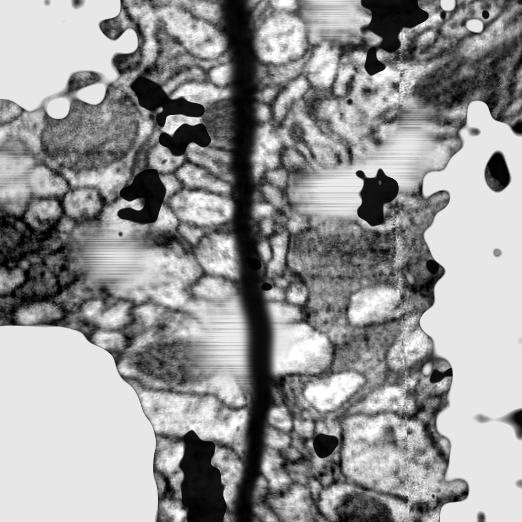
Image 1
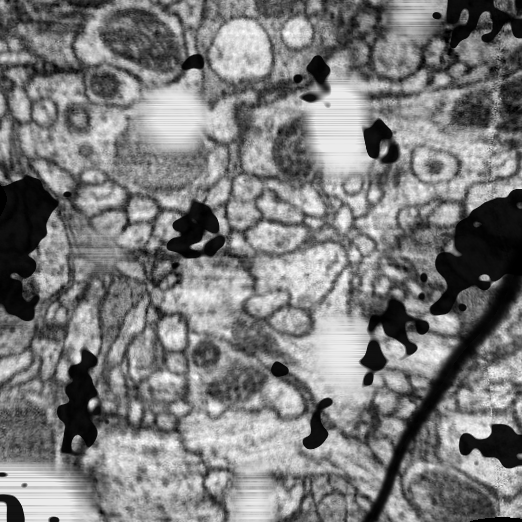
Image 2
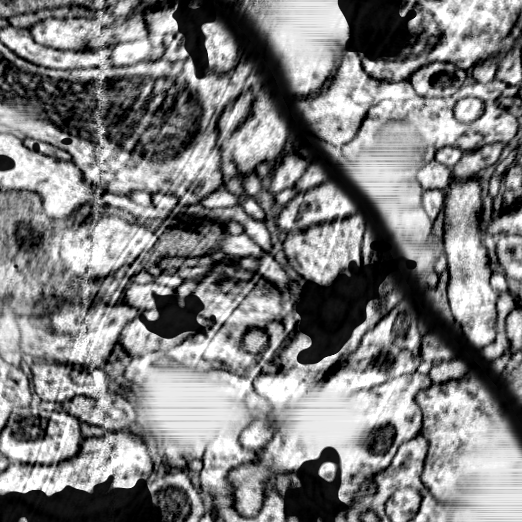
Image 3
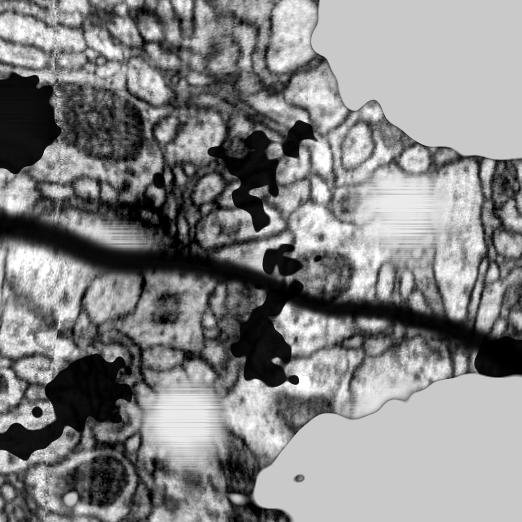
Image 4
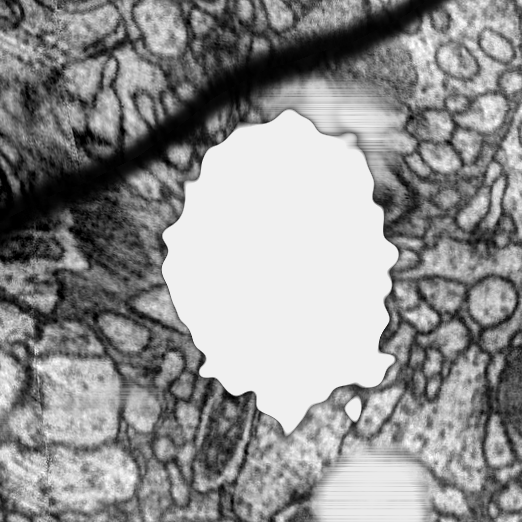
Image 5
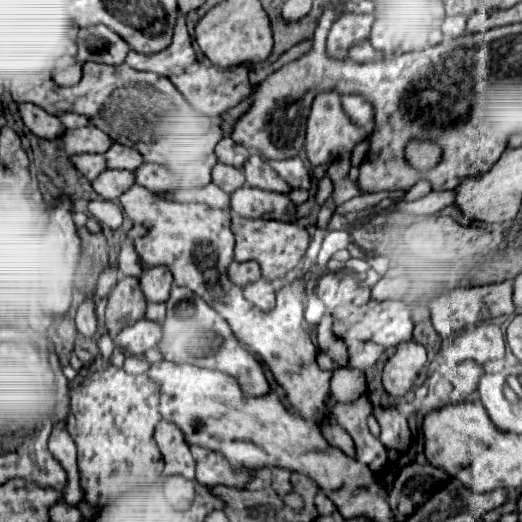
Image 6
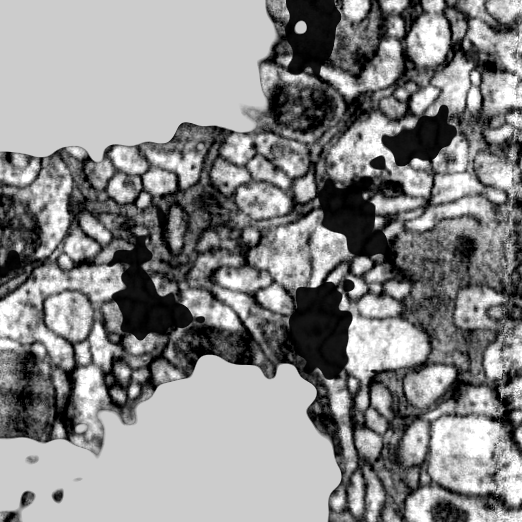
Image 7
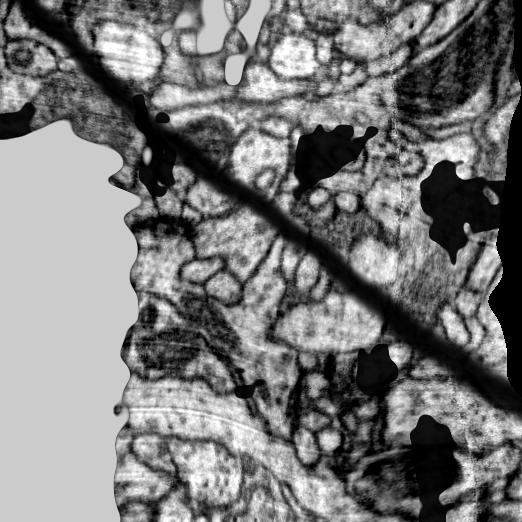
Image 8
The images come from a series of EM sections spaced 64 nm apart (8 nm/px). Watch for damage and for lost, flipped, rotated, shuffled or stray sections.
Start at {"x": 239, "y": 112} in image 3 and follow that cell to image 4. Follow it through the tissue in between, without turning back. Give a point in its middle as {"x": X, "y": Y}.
{"x": 168, "y": 128}

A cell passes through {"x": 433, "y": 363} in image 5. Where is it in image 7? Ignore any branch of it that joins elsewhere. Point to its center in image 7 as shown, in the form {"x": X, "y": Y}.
{"x": 121, "y": 371}

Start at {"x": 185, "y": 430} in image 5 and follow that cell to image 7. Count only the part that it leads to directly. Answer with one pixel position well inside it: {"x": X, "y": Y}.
{"x": 369, "y": 445}

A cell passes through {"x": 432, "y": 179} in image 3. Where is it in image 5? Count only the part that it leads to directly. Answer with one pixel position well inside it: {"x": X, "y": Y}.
{"x": 487, "y": 115}

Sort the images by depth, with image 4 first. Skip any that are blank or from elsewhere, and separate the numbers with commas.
4, 3, 6, 2, 8, 1, 7, 5

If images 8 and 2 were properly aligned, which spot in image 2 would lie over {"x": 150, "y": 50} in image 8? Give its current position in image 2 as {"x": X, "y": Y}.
{"x": 260, "y": 41}

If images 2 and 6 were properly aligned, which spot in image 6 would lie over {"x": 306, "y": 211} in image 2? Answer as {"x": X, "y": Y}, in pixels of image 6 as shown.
{"x": 283, "y": 179}

